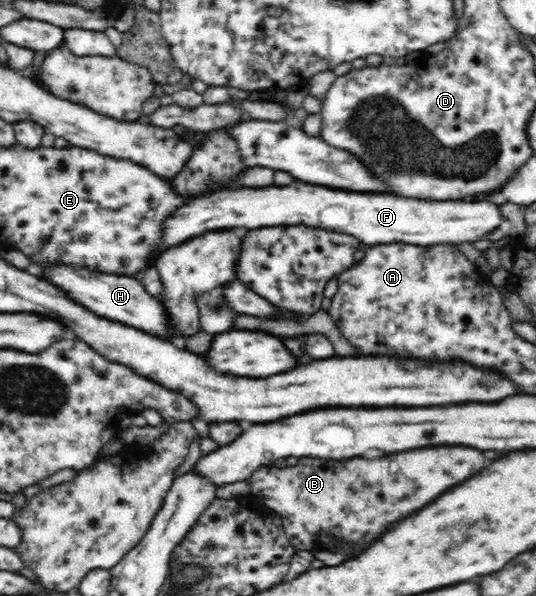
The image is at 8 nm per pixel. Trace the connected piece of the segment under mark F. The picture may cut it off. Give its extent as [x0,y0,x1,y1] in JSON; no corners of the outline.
[151,181,503,259]

